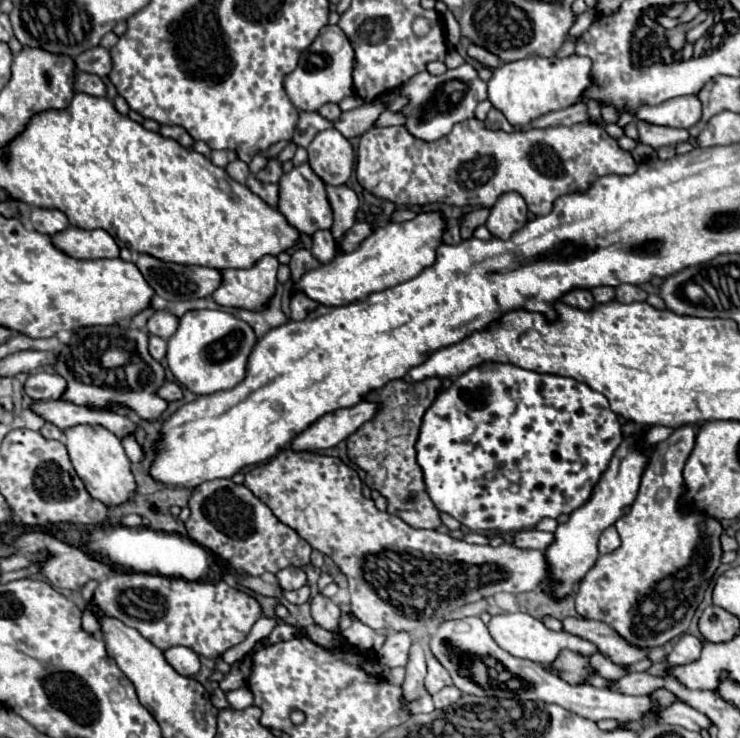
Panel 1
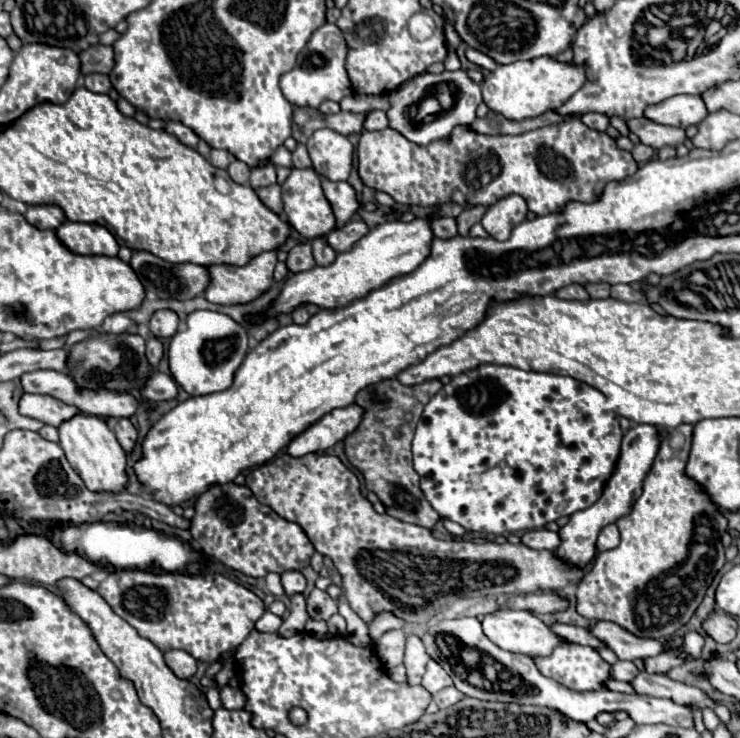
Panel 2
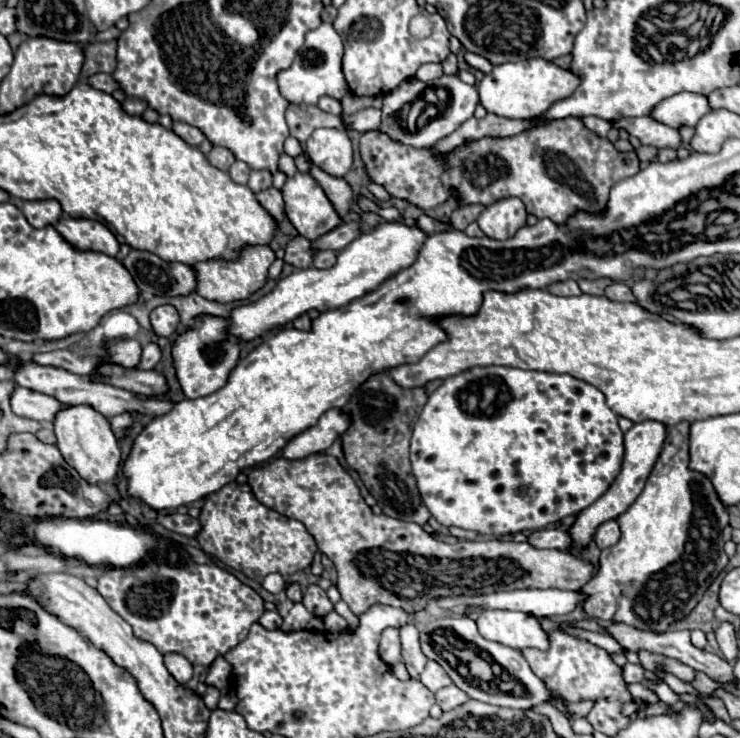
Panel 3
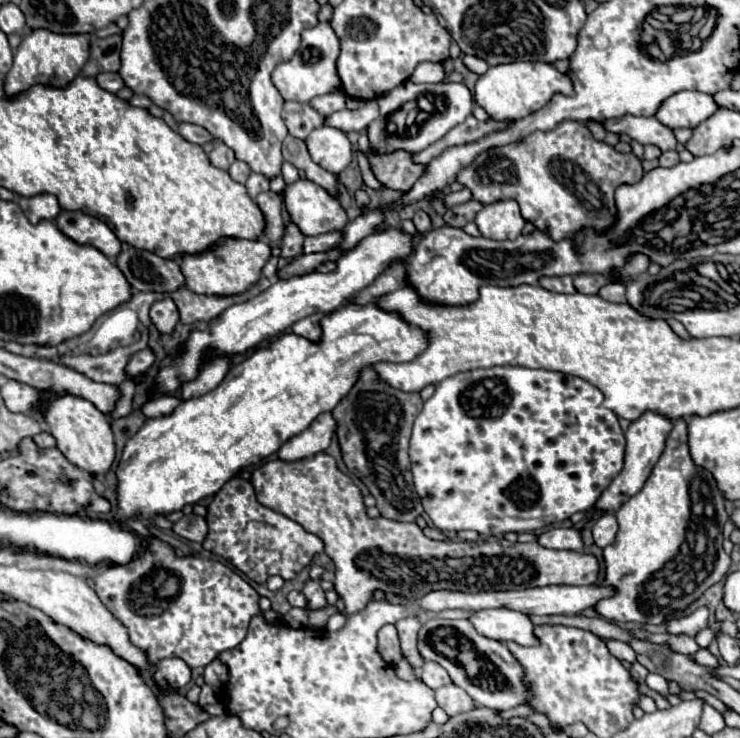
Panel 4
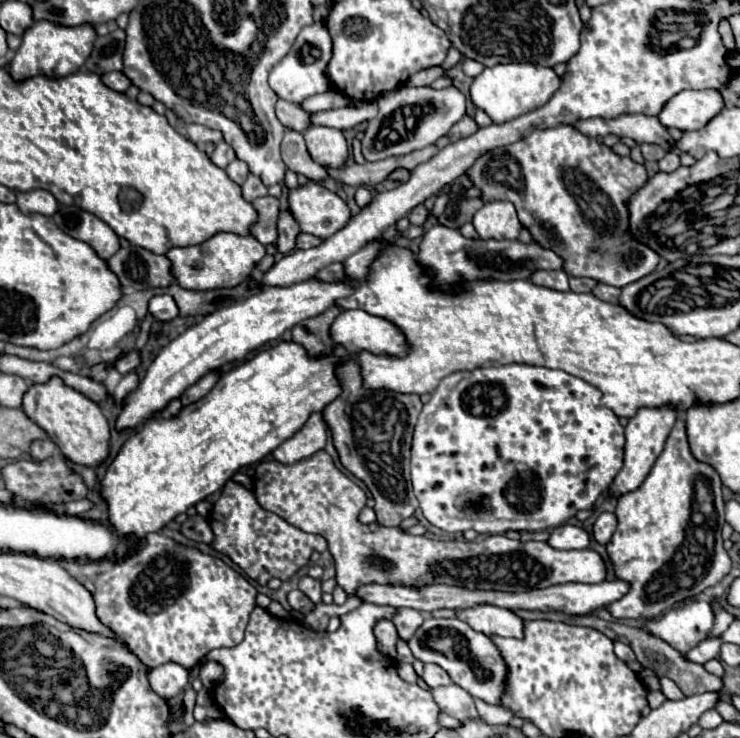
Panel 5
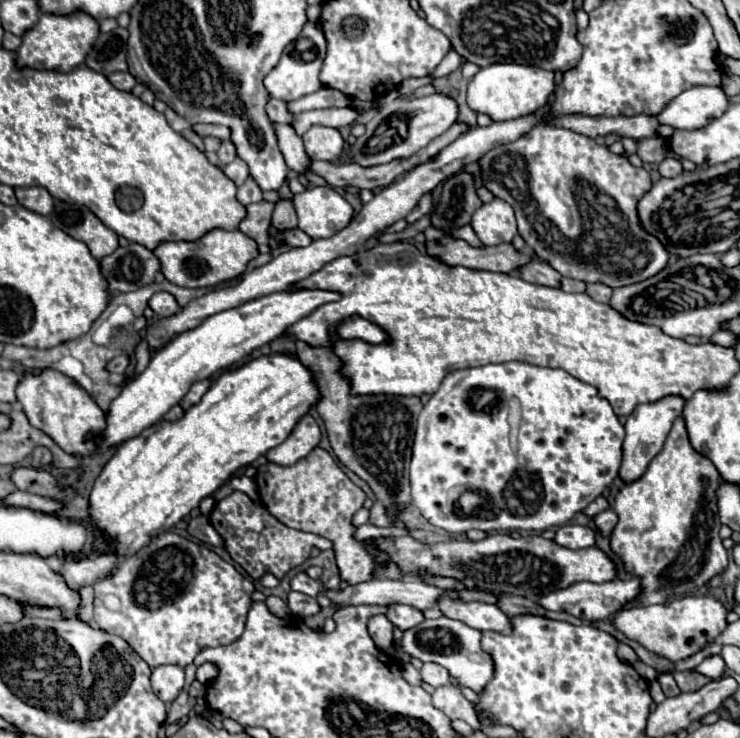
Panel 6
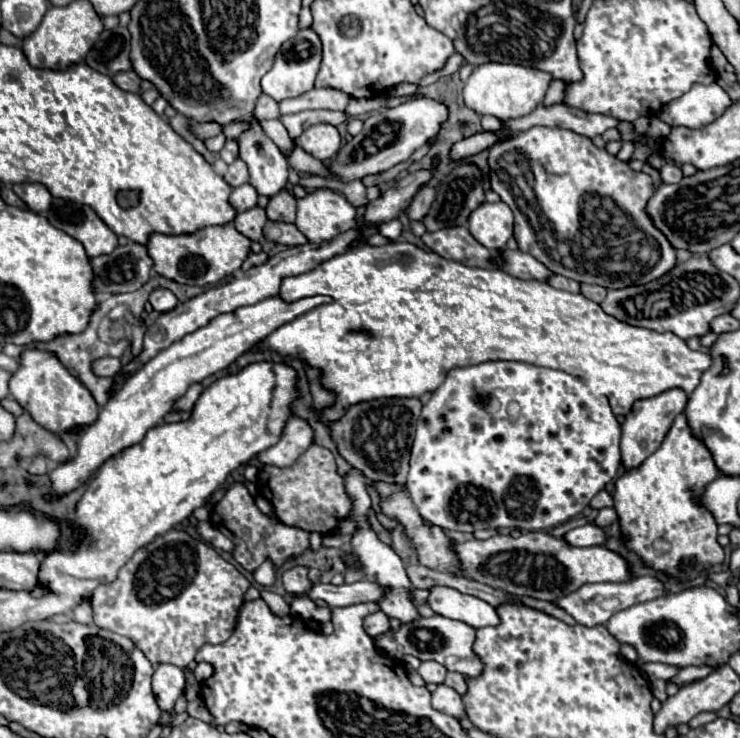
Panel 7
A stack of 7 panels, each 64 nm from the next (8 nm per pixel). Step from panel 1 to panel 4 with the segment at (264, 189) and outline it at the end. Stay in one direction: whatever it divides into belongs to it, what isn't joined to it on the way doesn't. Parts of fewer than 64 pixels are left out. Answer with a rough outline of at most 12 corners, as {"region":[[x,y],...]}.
{"region":[[274,192],[256,196],[266,226],[262,238],[282,238],[282,198]]}

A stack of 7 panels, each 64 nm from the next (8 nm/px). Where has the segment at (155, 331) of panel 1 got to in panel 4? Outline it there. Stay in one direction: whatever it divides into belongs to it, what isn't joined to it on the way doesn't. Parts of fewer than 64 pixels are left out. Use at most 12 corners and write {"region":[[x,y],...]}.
{"region":[[172,298],[152,304],[150,318],[162,334],[176,326],[178,308]]}

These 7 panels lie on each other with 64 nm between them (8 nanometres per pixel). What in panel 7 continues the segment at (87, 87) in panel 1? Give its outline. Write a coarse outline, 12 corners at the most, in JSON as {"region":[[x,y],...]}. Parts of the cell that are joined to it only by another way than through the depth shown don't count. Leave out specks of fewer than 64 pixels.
{"region":[[134,70],[112,78],[126,92],[140,92],[140,76]]}

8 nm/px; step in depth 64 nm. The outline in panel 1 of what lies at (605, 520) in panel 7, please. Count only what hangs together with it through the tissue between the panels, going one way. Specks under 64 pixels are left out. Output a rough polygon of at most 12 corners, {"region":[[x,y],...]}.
{"region":[[608,526],[598,540],[598,552],[608,554],[620,546],[614,526]]}

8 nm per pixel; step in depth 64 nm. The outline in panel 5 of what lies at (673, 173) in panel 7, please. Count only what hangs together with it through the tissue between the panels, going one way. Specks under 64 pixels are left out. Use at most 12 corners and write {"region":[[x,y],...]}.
{"region":[[668,152],[658,164],[662,172],[680,168],[676,152]]}

